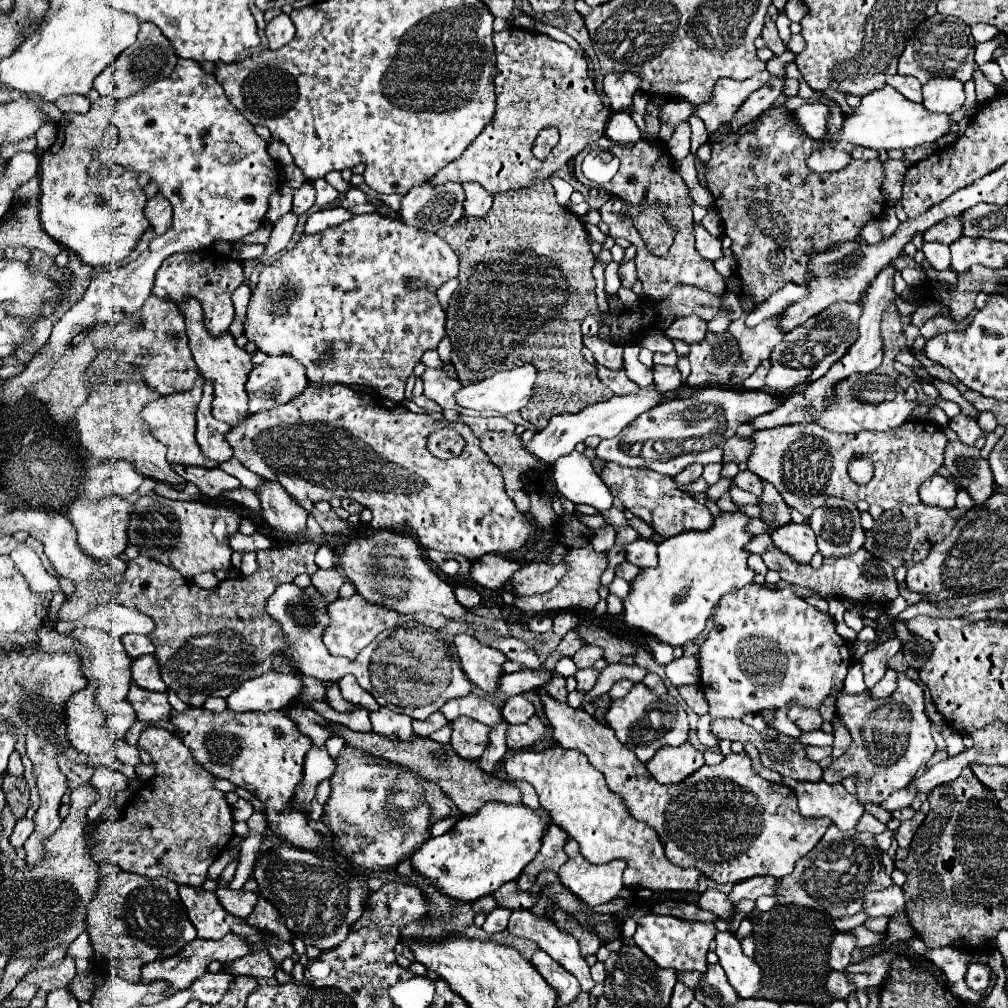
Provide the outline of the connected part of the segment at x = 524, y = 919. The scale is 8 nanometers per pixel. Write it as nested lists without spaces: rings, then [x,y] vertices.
[[[531,910],[513,912],[509,920],[509,932],[537,942],[543,952],[547,952],[555,962],[559,962],[579,980],[583,992],[589,992],[595,986],[589,974],[589,966],[579,952],[577,940],[569,936],[569,932],[553,926],[553,920],[535,916]]]

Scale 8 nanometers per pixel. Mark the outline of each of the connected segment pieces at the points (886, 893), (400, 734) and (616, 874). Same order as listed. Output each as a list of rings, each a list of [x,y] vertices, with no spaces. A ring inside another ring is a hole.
[[[891,886],[887,890],[871,892],[865,898],[863,908],[869,916],[893,916],[905,908],[905,898],[899,886]]]
[[[381,708],[371,714],[373,732],[387,736],[387,738],[399,738],[399,740],[411,740],[411,718],[407,714],[395,714],[389,708]]]
[[[567,840],[565,852],[569,860],[557,870],[557,878],[569,892],[585,900],[589,906],[599,906],[617,898],[623,890],[623,870],[627,868],[625,860],[611,860],[607,864],[591,864],[579,854],[577,842]]]

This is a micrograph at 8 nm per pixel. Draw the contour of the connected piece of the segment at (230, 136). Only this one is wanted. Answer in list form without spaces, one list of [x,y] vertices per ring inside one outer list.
[[[177,60],[177,66],[173,68],[171,76],[161,78],[153,84],[147,84],[143,90],[113,102],[113,112],[109,120],[119,128],[121,142],[111,154],[111,160],[129,166],[133,170],[147,172],[151,182],[159,184],[159,192],[171,202],[173,206],[173,224],[169,232],[157,234],[145,252],[139,254],[137,260],[101,272],[95,278],[91,278],[91,284],[87,286],[83,298],[75,302],[63,318],[53,326],[53,332],[41,348],[43,360],[31,360],[25,370],[9,380],[5,380],[3,386],[3,404],[13,404],[25,396],[25,392],[45,380],[57,358],[65,352],[65,348],[71,344],[73,336],[77,336],[83,330],[89,330],[93,324],[99,322],[121,322],[127,316],[131,316],[135,310],[143,306],[143,302],[149,298],[155,272],[159,270],[161,262],[175,254],[175,252],[195,252],[210,246],[215,240],[227,240],[235,242],[243,236],[255,232],[263,222],[267,208],[269,208],[269,196],[281,186],[281,168],[277,162],[267,154],[267,142],[259,138],[253,130],[253,124],[227,100],[223,88],[215,80],[213,74],[207,74],[195,60]]]

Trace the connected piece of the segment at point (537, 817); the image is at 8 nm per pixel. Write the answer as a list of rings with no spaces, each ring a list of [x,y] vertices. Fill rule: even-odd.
[[[489,802],[477,814],[459,820],[447,834],[429,838],[413,854],[411,866],[441,894],[453,900],[475,902],[521,874],[539,852],[549,822],[551,818],[545,810],[535,812],[527,806]]]

